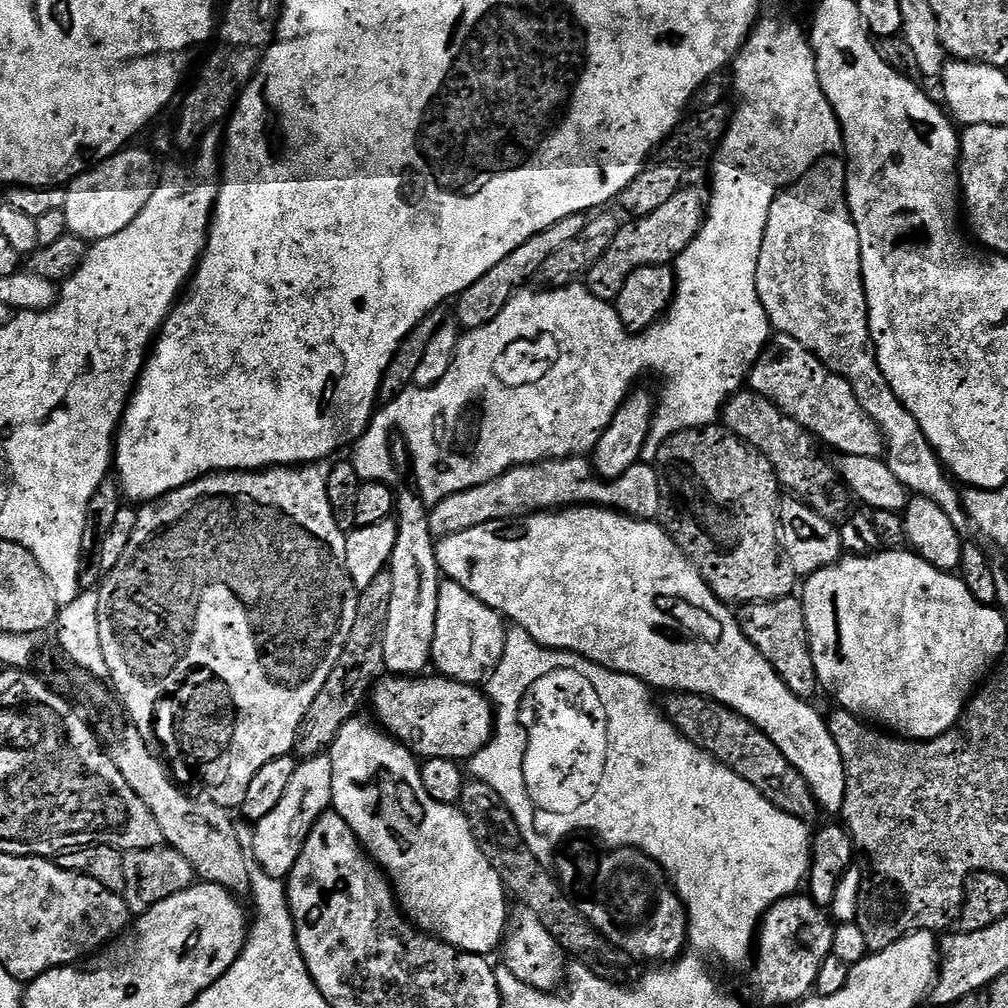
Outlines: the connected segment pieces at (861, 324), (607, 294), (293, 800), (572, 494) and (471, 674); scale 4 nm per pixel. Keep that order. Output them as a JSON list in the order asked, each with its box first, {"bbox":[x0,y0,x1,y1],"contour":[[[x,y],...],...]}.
[{"bbox":[756,155,970,533],"contour":[[[839,155],[825,156],[801,180],[794,182],[774,198],[770,214],[766,218],[762,254],[758,254],[756,285],[758,298],[773,329],[781,336],[794,338],[794,342],[802,342],[802,346],[806,346],[806,350],[818,357],[831,372],[837,372],[842,379],[850,382],[862,410],[866,410],[868,417],[880,428],[886,463],[894,473],[894,478],[898,478],[898,482],[902,482],[909,493],[930,498],[930,502],[938,502],[938,506],[946,510],[950,522],[954,522],[959,532],[967,533],[970,521],[961,491],[956,490],[953,477],[940,463],[940,457],[930,446],[926,434],[922,434],[922,426],[918,426],[914,414],[910,414],[910,410],[906,410],[906,406],[898,402],[894,390],[890,390],[890,382],[886,382],[876,361],[876,349],[872,346],[868,325],[868,303],[862,278],[858,226],[854,226],[854,218],[848,205],[848,166]]]},{"bbox":[586,187,706,302],"contour":[[[681,187],[674,198],[668,199],[663,206],[658,206],[654,214],[646,214],[621,223],[618,234],[604,249],[599,258],[588,267],[586,287],[596,300],[614,302],[622,292],[622,285],[634,270],[642,270],[642,266],[671,265],[694,242],[704,225],[706,211],[705,193],[696,188]]]},{"bbox":[251,754,331,880],"contour":[[[321,754],[297,763],[296,769],[294,770],[294,778],[290,778],[290,786],[286,786],[286,794],[282,794],[282,802],[278,802],[278,806],[274,806],[274,810],[270,810],[270,814],[266,814],[266,818],[255,821],[254,827],[252,828],[251,859],[256,860],[258,866],[262,866],[262,870],[266,870],[266,874],[270,874],[270,878],[284,880],[290,874],[294,862],[298,862],[298,854],[302,854],[302,846],[306,842],[306,838],[310,834],[314,822],[318,822],[318,818],[331,808],[331,755]]]},{"bbox":[428,454,660,538],"contour":[[[580,454],[519,464],[516,468],[508,468],[490,482],[482,482],[482,486],[450,494],[450,498],[442,498],[442,502],[431,505],[428,510],[430,534],[434,538],[443,538],[486,522],[511,520],[518,516],[530,516],[533,512],[573,506],[610,508],[635,520],[655,521],[660,514],[660,487],[655,467],[647,463],[630,466],[626,474],[613,480],[599,479],[591,459]]]},{"bbox":[430,579,506,685],"contour":[[[441,579],[430,661],[439,675],[463,684],[483,685],[502,658],[505,635],[506,621],[500,613],[474,598],[458,582]]]}]

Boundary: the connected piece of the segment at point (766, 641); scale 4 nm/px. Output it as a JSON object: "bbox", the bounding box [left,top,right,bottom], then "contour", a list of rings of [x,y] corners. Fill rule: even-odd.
{"bbox":[738,595,820,701],"contour":[[[795,595],[781,600],[763,600],[745,604],[739,609],[738,619],[742,634],[756,647],[758,654],[770,662],[770,666],[782,678],[784,685],[800,700],[811,701],[820,688],[820,679],[814,670],[814,658],[806,630],[804,601]]]}

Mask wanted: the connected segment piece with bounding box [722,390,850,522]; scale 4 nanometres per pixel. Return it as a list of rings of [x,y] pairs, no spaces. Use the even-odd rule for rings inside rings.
[[[741,390],[725,400],[722,424],[768,459],[770,466],[774,466],[781,489],[787,490],[798,500],[804,500],[806,506],[826,519],[833,522],[841,519],[839,516],[848,508],[850,493],[840,479],[835,463],[820,456],[821,445],[807,428],[794,422],[794,418],[774,406],[774,402],[751,390]]]

